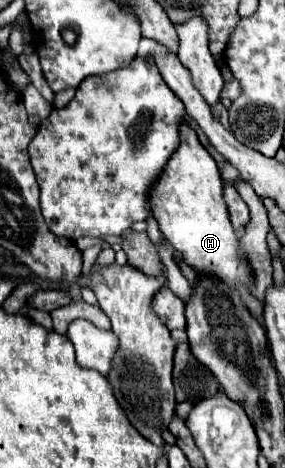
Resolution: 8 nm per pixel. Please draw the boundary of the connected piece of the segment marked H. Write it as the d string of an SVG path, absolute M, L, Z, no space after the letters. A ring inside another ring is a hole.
M189 124L179 126L179 148L169 158L157 186L153 186L153 202L149 202L161 234L181 252L183 260L199 272L215 274L229 286L251 286L253 276L249 264L239 256L239 238L229 222L227 204L223 200L223 180L213 156L201 146Z

